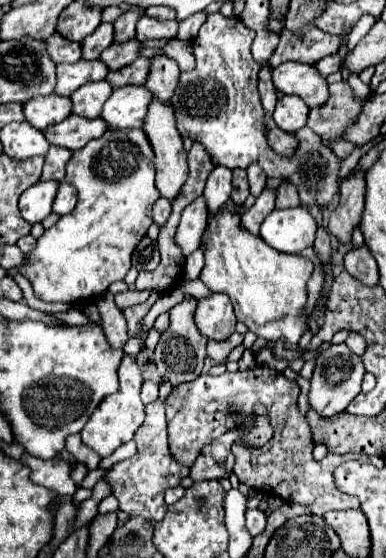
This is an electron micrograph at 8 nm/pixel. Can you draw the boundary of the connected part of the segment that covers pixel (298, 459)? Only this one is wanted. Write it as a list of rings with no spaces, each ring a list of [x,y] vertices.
[[[256,366],[252,370],[236,370],[236,372],[224,372],[220,376],[210,376],[210,374],[202,374],[192,382],[184,382],[180,386],[176,386],[176,392],[172,388],[170,396],[166,398],[166,420],[168,420],[168,446],[170,446],[170,454],[174,456],[176,462],[180,462],[182,466],[192,466],[192,462],[196,460],[196,456],[200,454],[200,450],[208,444],[208,438],[220,438],[222,434],[234,430],[234,428],[246,428],[252,426],[252,410],[254,406],[262,404],[268,410],[270,416],[270,426],[274,428],[274,436],[270,442],[266,442],[262,448],[246,448],[242,442],[234,442],[232,444],[232,454],[236,456],[236,464],[234,464],[234,474],[238,476],[238,480],[258,492],[264,494],[276,494],[286,502],[294,502],[294,504],[302,504],[308,508],[310,514],[318,514],[324,516],[330,510],[344,510],[344,508],[358,508],[358,500],[350,494],[344,494],[336,488],[334,482],[334,470],[354,458],[350,454],[344,456],[336,456],[336,454],[326,454],[324,460],[316,462],[312,458],[312,430],[308,426],[306,416],[302,416],[302,412],[298,410],[298,394],[300,394],[300,386],[292,380],[286,380],[282,376],[282,372],[276,372],[272,368],[266,366]]]

